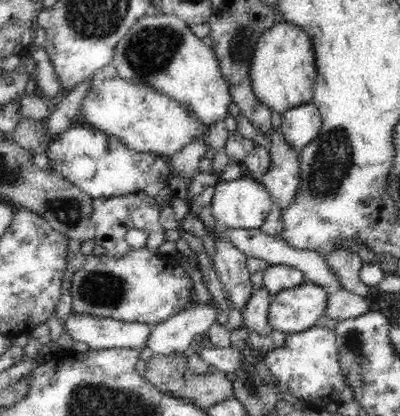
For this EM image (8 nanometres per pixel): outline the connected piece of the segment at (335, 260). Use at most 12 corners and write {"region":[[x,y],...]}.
{"region":[[348,249],[327,255],[341,289],[363,298],[361,256]]}

